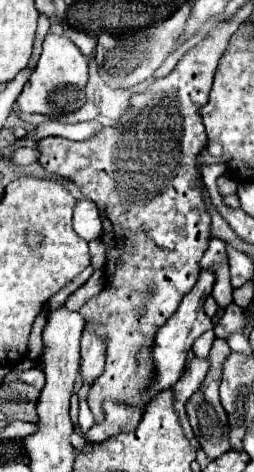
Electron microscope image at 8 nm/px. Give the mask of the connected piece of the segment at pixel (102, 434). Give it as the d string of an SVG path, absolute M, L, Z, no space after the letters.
M112 400L104 402L106 418L102 424L94 424L90 432L86 434L86 440L90 442L102 442L108 440L124 430L134 430L142 418L142 408L128 408L124 404L114 404Z

